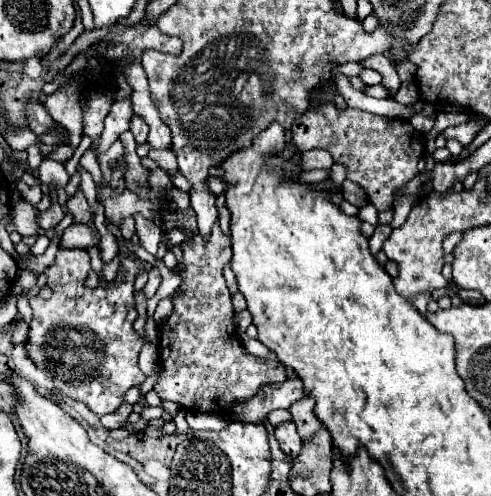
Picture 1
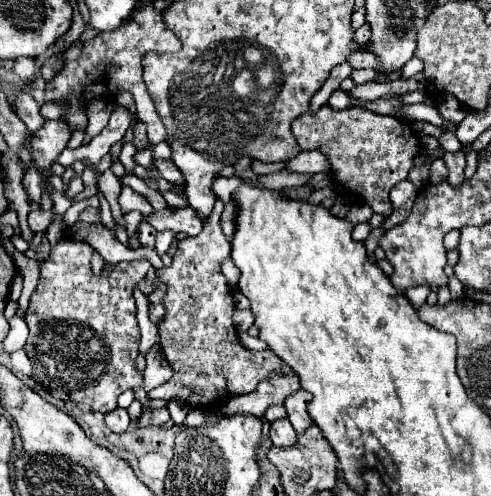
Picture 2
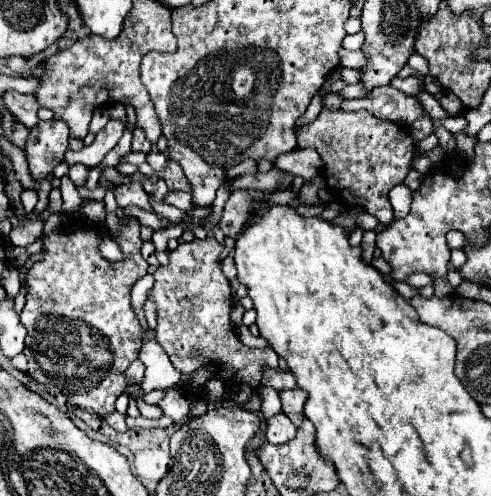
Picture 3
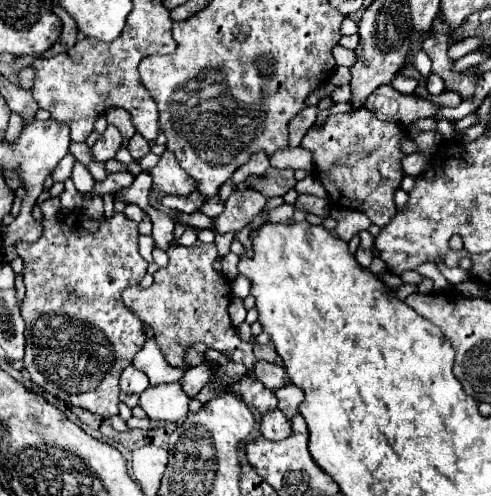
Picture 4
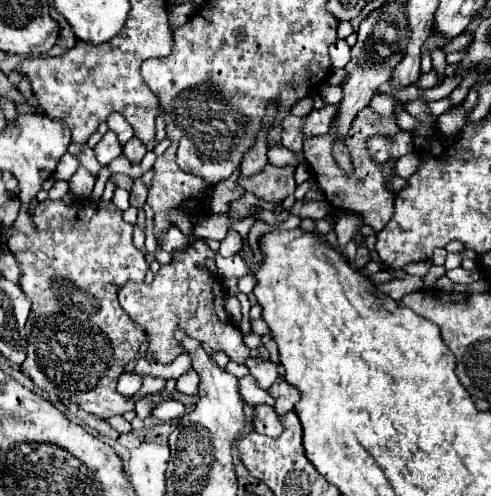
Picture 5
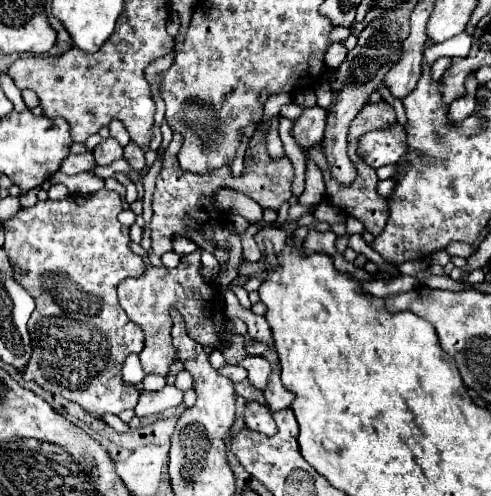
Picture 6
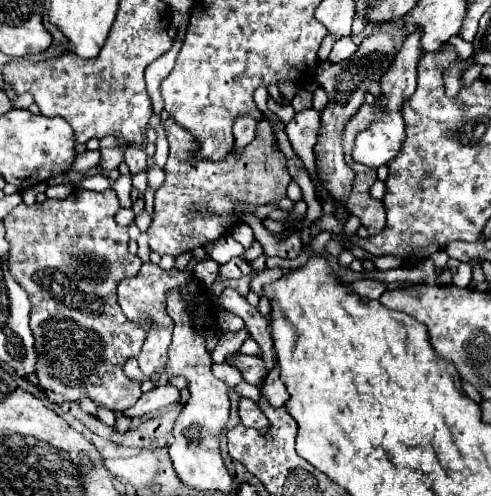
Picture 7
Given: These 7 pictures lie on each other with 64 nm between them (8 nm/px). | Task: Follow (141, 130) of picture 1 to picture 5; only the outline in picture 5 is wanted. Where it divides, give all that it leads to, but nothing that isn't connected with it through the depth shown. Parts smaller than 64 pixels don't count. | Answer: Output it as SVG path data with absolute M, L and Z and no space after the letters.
M132 138L132 140L124 146L124 156L126 156L132 164L138 164L138 162L144 158L144 154L146 154L146 146L140 144L140 140L136 140L136 138Z

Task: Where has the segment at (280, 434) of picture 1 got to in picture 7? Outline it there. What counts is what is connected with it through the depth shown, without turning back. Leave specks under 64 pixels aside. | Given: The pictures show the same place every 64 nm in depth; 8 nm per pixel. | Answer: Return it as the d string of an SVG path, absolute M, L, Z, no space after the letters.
M248 398L240 400L240 418L244 426L256 428L260 432L264 432L268 436L270 428L268 428L268 418L264 416L264 412L260 412L260 406Z

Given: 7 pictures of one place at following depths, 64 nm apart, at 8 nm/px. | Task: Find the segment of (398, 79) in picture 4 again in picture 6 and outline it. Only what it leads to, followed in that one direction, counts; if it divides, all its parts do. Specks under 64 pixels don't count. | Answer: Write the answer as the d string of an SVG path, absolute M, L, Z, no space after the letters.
M441 57L431 65L431 76L434 81L440 81L445 70L451 65L451 57Z

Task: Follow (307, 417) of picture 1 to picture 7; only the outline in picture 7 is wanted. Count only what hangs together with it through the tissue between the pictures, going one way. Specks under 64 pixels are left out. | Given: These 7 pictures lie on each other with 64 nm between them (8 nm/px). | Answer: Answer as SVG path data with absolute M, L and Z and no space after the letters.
M274 364L274 368L268 372L266 376L266 386L262 386L262 396L268 398L268 402L274 406L274 408L280 408L286 404L288 400L288 392L280 380L280 368Z

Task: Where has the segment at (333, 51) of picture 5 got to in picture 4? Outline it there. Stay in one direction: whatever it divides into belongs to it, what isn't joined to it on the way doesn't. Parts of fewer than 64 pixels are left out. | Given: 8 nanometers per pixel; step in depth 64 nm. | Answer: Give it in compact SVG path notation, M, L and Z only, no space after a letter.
M336 46L336 48L334 48L334 58L336 58L336 64L338 64L338 66L352 68L352 64L356 64L356 54L354 54L352 50L342 48L342 46Z

